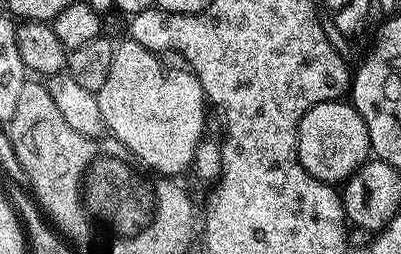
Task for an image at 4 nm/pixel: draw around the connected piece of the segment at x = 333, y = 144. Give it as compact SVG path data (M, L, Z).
M337 100L318 104L310 108L306 116L302 116L296 133L296 151L302 168L306 168L310 176L320 182L343 184L369 161L372 145L366 132L366 124L355 106L351 101Z

